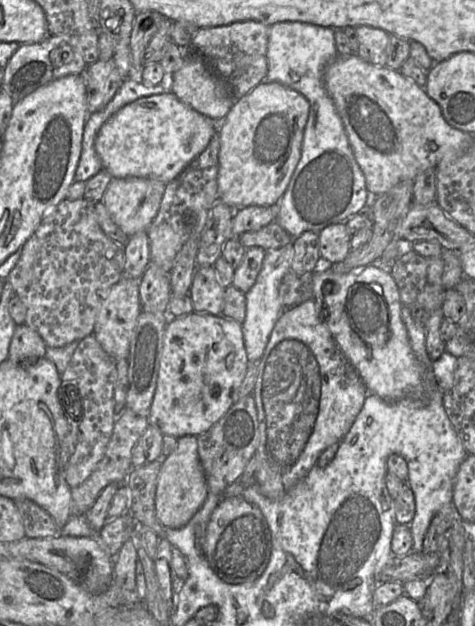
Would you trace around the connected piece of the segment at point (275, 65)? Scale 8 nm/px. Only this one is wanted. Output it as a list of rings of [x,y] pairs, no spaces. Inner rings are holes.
[[[300,21],[279,22],[269,27],[265,80],[296,90],[310,104],[301,157],[277,206],[276,222],[293,238],[306,231],[320,233],[331,224],[345,223],[352,216],[366,211],[371,200],[343,121],[324,83],[327,68],[339,56],[334,34],[335,30],[330,27]]]

